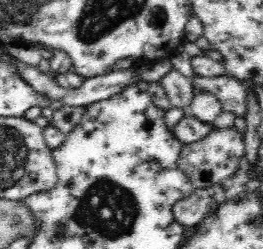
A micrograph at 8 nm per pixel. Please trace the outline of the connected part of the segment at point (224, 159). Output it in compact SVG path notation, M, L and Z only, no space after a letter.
M235 126L213 127L213 131L202 140L185 144L179 156L178 166L190 177L195 189L207 189L231 178L245 156L245 135Z

